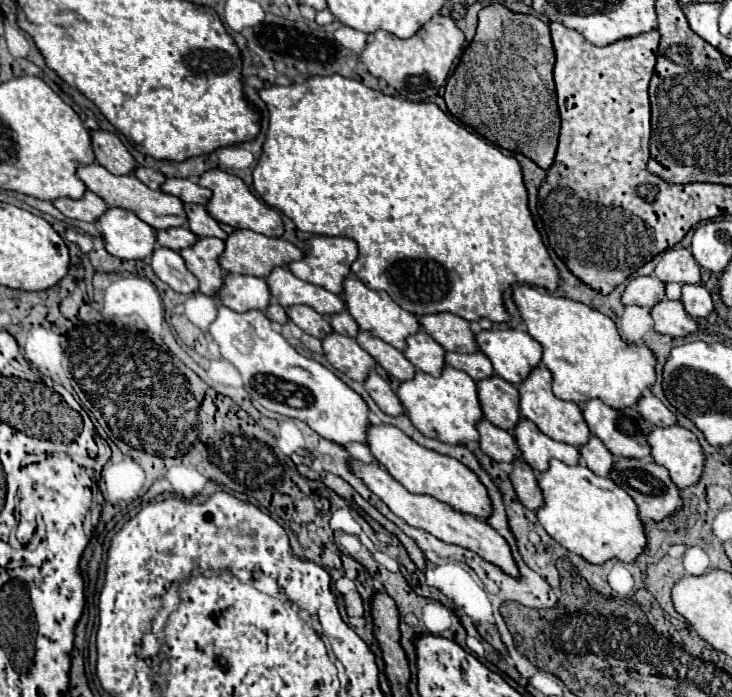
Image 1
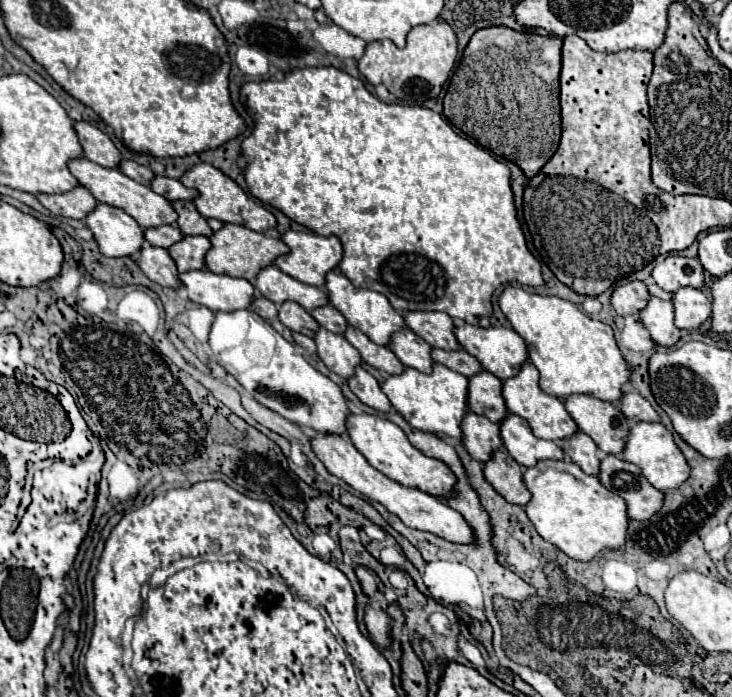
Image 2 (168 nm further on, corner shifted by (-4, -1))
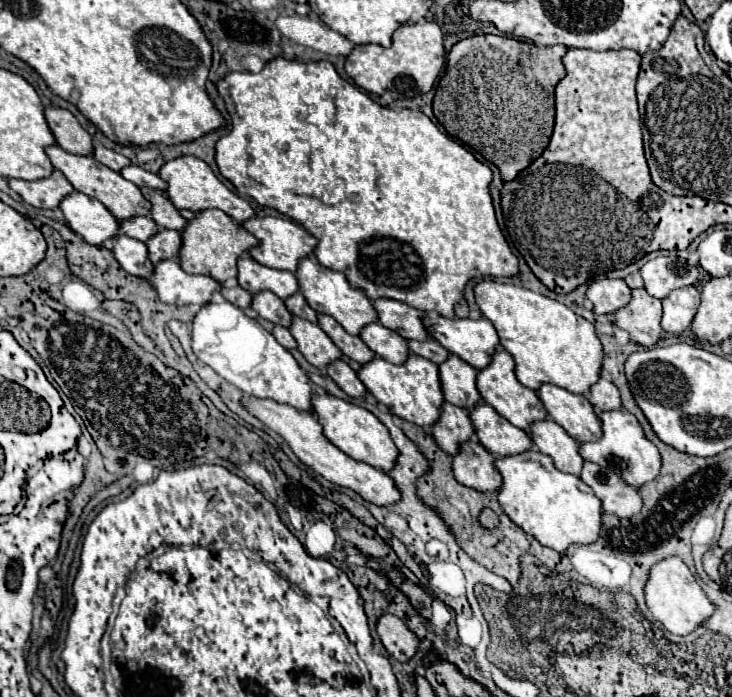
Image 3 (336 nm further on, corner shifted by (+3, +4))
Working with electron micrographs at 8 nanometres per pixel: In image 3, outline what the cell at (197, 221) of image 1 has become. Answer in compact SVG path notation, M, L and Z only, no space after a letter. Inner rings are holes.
M143 190L145 198L151 202L151 216L159 228L171 228L171 230L183 230L187 226L187 220L179 216L177 208L169 202L169 198L161 190Z

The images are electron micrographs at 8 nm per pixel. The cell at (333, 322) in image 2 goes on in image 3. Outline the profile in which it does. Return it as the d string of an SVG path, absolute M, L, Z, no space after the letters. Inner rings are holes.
M295 292L293 296L289 296L289 298L285 300L285 306L287 306L287 310L289 310L293 316L305 318L305 320L309 320L309 322L317 322L317 312L315 312L313 308L309 308L309 304L305 302L305 298L303 298L299 292Z

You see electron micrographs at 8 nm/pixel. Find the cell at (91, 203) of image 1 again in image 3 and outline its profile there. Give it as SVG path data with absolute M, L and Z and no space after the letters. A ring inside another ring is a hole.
M53 170L53 174L43 180L27 182L27 180L11 178L7 180L7 184L13 192L17 192L27 204L35 208L57 208L59 202L73 192L73 186L59 170Z

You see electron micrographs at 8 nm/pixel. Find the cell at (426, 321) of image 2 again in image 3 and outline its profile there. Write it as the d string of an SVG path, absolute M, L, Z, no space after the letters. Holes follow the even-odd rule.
M389 298L373 300L373 308L377 310L379 324L385 328L395 330L407 340L429 340L429 332L423 326L423 312Z

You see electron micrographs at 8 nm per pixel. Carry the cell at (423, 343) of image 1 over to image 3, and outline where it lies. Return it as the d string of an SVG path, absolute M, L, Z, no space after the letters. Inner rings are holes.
M371 322L367 326L363 326L363 330L359 332L359 338L381 358L393 362L393 364L403 364L407 360L409 348L407 348L407 340L401 338L395 330L389 330L385 326L381 326L379 322Z

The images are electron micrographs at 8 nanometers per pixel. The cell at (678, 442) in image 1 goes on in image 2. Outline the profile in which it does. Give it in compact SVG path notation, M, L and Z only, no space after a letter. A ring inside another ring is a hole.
M634 423L630 427L630 435L628 435L622 459L638 465L644 477L660 491L678 489L678 485L682 485L686 477L690 477L690 465L682 449L674 443L674 437L662 423Z

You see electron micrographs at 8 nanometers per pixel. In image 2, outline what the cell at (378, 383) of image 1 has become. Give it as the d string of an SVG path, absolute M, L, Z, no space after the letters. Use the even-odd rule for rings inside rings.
M356 367L356 375L352 379L348 379L348 385L364 405L368 405L376 411L382 411L382 413L388 413L392 409L392 403L382 393L380 383L366 369Z

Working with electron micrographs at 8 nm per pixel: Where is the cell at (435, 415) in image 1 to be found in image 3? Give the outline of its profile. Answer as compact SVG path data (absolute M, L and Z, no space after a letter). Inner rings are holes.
M409 354L403 364L391 364L379 356L369 360L361 366L357 372L359 380L365 384L365 388L377 398L377 402L385 404L395 416L413 422L417 426L431 426L441 412L443 404L443 392L439 382L439 368L431 360L423 360L423 356Z

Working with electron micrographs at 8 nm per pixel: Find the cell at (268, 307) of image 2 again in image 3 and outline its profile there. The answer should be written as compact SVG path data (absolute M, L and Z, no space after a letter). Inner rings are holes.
M221 286L219 292L221 292L221 296L223 296L227 302L239 306L241 310L245 310L245 308L251 306L251 294L249 294L247 290L243 290L241 286L235 286L235 288L225 288L225 286Z

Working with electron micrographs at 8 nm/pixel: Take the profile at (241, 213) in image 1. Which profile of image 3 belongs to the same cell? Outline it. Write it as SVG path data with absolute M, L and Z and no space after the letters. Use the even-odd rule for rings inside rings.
M179 156L179 158L165 162L159 170L159 176L167 182L165 194L175 208L187 208L191 212L217 208L217 210L223 210L227 216L231 216L235 222L245 222L255 216L249 202L243 200L241 196L237 196L235 192L227 190L227 186L211 172L211 168L195 156Z

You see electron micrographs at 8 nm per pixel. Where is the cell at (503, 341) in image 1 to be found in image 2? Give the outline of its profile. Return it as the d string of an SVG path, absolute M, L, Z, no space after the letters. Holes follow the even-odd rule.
M464 323L464 325L458 325L454 333L456 333L456 339L462 345L462 349L466 349L470 355L474 355L486 371L490 371L492 375L496 375L502 381L514 377L514 373L518 373L518 369L522 367L522 361L528 361L526 341L522 341L522 337L518 337L518 333L514 333L514 329L510 329L510 327L484 329L484 327L474 327L474 325Z

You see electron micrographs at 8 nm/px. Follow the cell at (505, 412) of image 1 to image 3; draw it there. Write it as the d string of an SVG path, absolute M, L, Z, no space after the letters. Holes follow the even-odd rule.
M449 354L449 358L443 364L439 364L443 398L449 404L471 410L481 400L475 386L475 376L477 376L477 370L473 366L463 362L459 356Z

